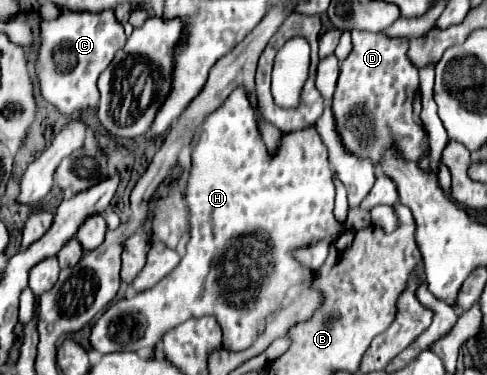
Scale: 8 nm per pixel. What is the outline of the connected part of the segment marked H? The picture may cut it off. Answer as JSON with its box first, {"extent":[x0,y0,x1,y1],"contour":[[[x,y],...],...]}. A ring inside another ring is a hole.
{"extent":[92,88,344,354],"contour":[[[236,88],[226,102],[206,118],[192,148],[192,168],[186,188],[186,202],[190,208],[190,240],[184,258],[176,270],[152,290],[138,292],[134,298],[124,298],[112,304],[92,328],[92,348],[102,354],[120,350],[136,352],[142,348],[150,350],[168,330],[190,318],[200,318],[206,314],[220,322],[226,350],[238,352],[250,348],[256,334],[260,334],[260,322],[282,306],[286,292],[292,286],[308,284],[314,276],[312,270],[294,260],[294,250],[320,240],[332,242],[344,232],[344,226],[340,226],[334,218],[334,194],[336,188],[328,164],[328,148],[316,128],[282,134],[278,150],[270,154],[244,88]]]}

